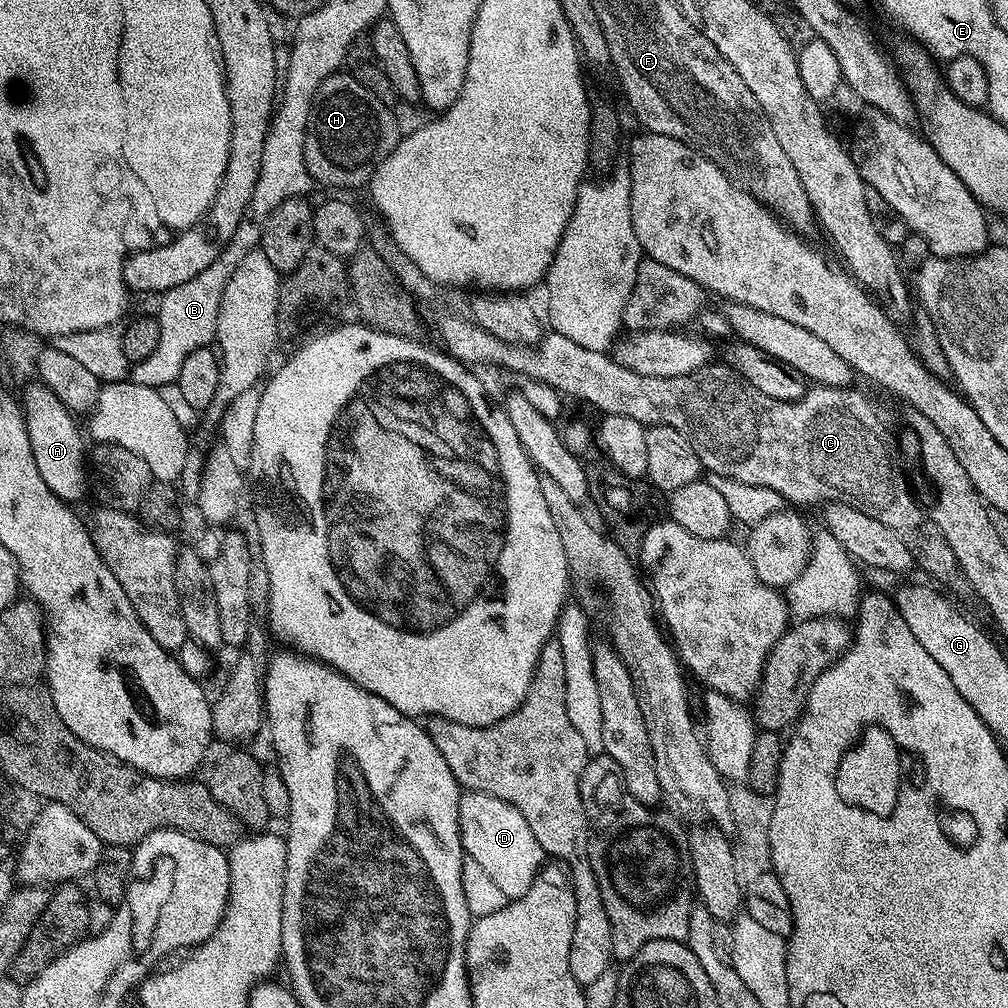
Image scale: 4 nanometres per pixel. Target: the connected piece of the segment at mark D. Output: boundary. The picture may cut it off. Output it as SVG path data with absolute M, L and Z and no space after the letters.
M465 791L460 798L460 841L464 855L478 862L490 879L499 886L502 894L515 898L526 894L546 860L534 830L526 826L526 818L514 806L502 798L494 798L488 792Z

